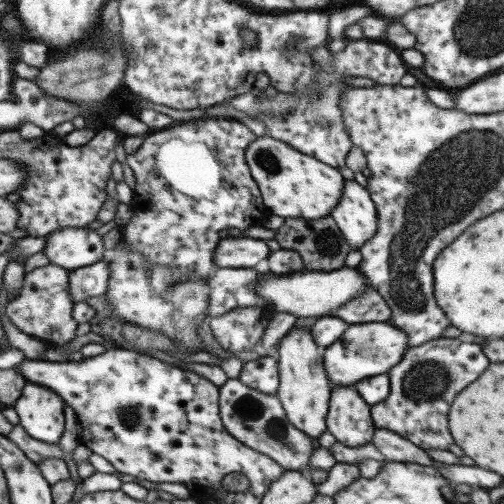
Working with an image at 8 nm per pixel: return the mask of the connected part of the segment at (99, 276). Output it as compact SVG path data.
M105 251L102 259L95 264L68 273L68 291L73 303L83 303L90 297L104 295L107 292L108 262L113 255L114 252Z

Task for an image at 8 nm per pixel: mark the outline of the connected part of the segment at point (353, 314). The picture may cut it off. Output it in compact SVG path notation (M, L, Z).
M369 284L361 295L347 301L343 307L338 308L337 317L349 324L364 322L384 322L390 320L390 310L383 298Z

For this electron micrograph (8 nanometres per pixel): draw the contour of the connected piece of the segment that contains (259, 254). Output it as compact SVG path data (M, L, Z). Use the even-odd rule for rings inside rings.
M229 237L217 241L212 261L218 268L252 268L268 254L263 240Z

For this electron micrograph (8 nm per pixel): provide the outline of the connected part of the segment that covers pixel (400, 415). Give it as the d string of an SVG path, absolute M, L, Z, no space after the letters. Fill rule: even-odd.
M435 338L408 346L401 360L386 372L389 392L385 400L370 407L374 428L395 432L423 450L445 450L453 444L447 430L447 410L451 400L469 382L477 380L475 374L479 376L487 364L489 362L477 344L465 344L451 338Z

